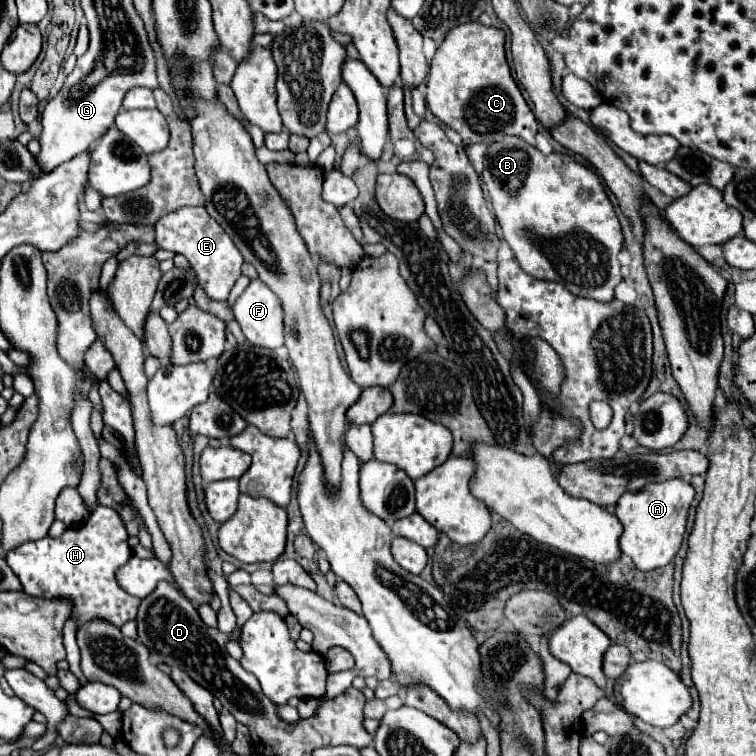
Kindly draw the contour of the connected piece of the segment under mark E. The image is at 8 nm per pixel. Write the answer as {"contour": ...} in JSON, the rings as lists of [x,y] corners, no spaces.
{"contour":[[[187,206],[163,216],[155,224],[155,242],[163,250],[183,254],[191,268],[197,272],[201,288],[213,300],[227,300],[233,284],[241,276],[241,266],[245,262],[241,252],[235,248],[233,240],[229,240],[229,234],[205,212],[205,208]]]}

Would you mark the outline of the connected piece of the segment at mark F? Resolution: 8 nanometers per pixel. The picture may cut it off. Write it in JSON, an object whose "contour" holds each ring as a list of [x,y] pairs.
{"contour":[[[251,280],[233,304],[235,320],[245,338],[263,348],[283,346],[283,310],[279,298],[263,280]]]}

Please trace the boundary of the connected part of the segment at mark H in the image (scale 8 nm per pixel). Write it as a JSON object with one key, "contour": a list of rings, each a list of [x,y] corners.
{"contour":[[[99,506],[83,526],[67,528],[63,536],[51,538],[45,536],[41,540],[25,542],[17,548],[11,548],[5,554],[9,568],[19,576],[23,590],[29,596],[39,598],[61,598],[67,596],[73,600],[73,616],[79,618],[77,626],[93,618],[105,618],[115,626],[123,626],[123,622],[133,620],[137,616],[137,608],[141,600],[137,596],[127,594],[117,582],[117,570],[129,562],[131,548],[127,544],[129,534],[125,532],[125,524],[113,508]]]}

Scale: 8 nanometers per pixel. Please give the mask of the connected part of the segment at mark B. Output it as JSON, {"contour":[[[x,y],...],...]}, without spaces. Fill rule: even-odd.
{"contour":[[[505,136],[505,140],[487,146],[483,180],[493,198],[493,208],[503,228],[503,238],[515,252],[515,258],[525,272],[541,280],[559,282],[575,296],[585,296],[599,302],[613,300],[613,290],[623,280],[621,262],[617,258],[623,250],[623,234],[613,204],[609,202],[593,170],[569,154],[545,156],[535,146],[525,144],[519,136]]]}

